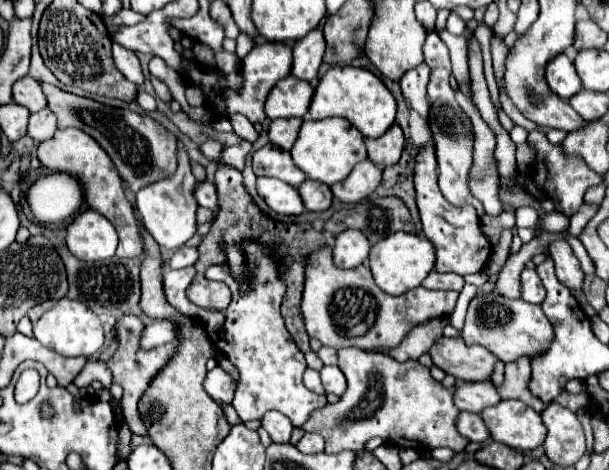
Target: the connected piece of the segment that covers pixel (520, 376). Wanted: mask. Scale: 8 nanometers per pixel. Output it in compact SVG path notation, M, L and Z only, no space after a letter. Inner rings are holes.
M517 358L515 362L509 362L505 368L505 380L501 386L495 386L501 398L515 398L525 402L527 406L531 406L537 412L543 412L541 402L537 402L537 398L533 398L533 394L529 394L527 382L529 382L529 358Z

